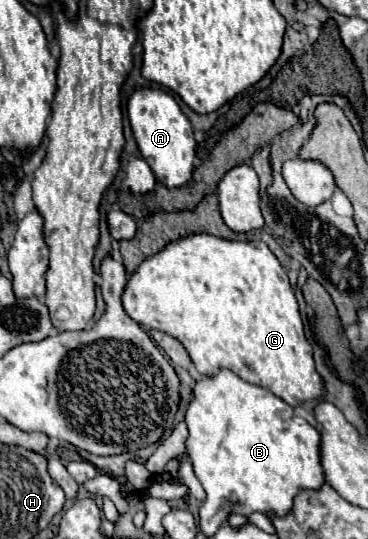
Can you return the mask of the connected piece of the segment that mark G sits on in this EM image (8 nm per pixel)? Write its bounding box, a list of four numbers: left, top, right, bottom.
[123,234,323,406]

